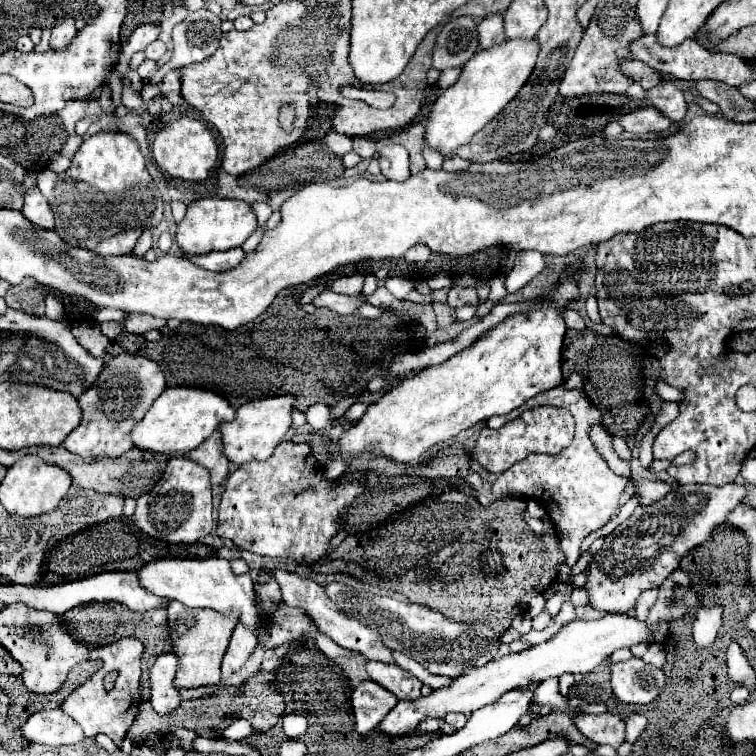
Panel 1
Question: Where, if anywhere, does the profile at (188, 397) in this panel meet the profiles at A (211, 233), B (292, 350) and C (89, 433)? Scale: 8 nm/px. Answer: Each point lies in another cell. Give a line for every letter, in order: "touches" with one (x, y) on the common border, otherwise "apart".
A: apart
B: touches (206, 389)
C: touches (144, 415)

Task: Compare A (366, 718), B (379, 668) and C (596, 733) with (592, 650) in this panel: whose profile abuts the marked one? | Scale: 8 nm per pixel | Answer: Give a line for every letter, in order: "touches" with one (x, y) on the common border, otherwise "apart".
A: touches (388, 714)
B: touches (409, 699)
C: apart

